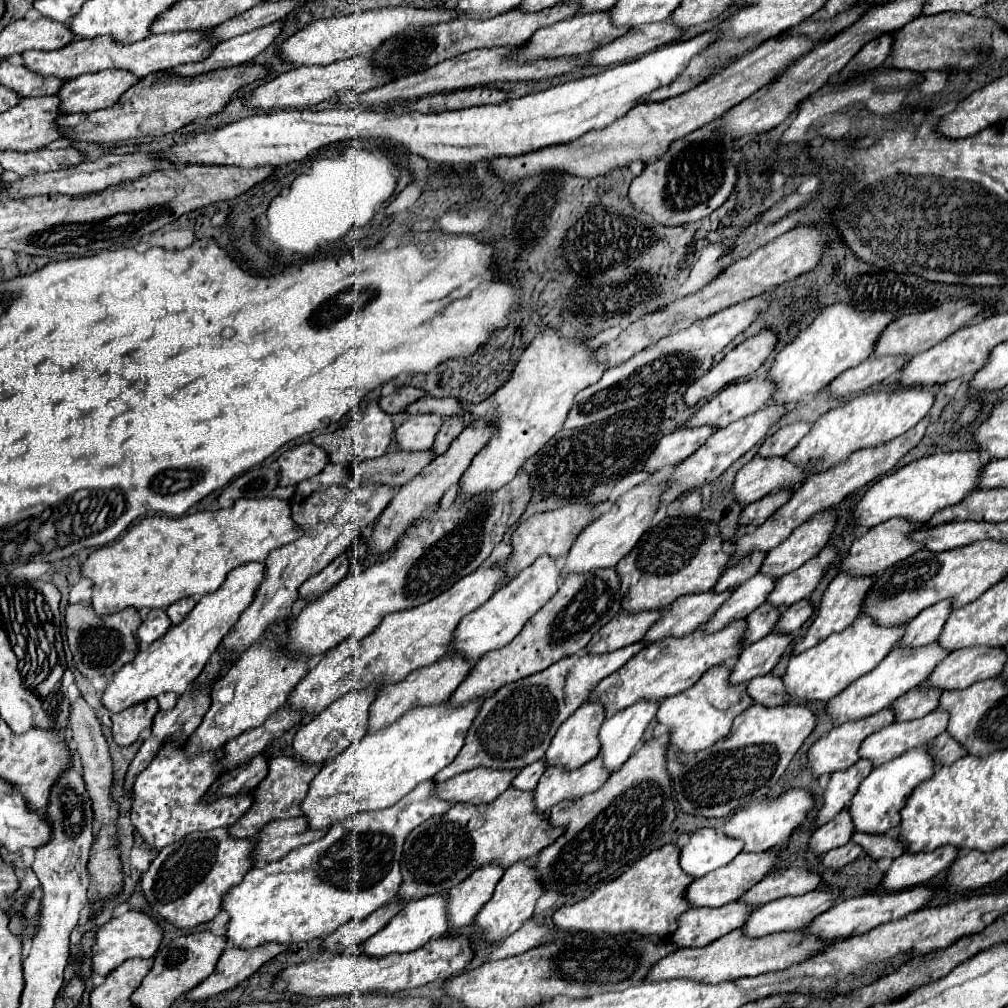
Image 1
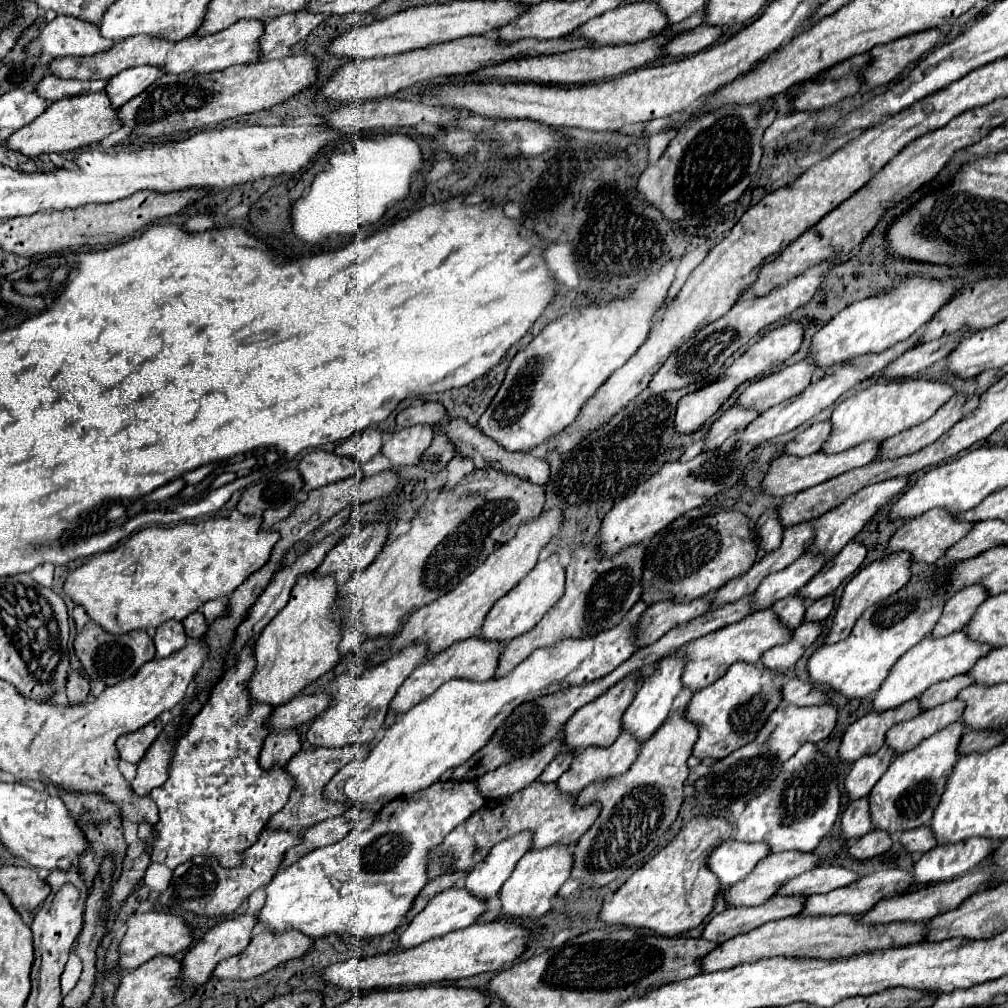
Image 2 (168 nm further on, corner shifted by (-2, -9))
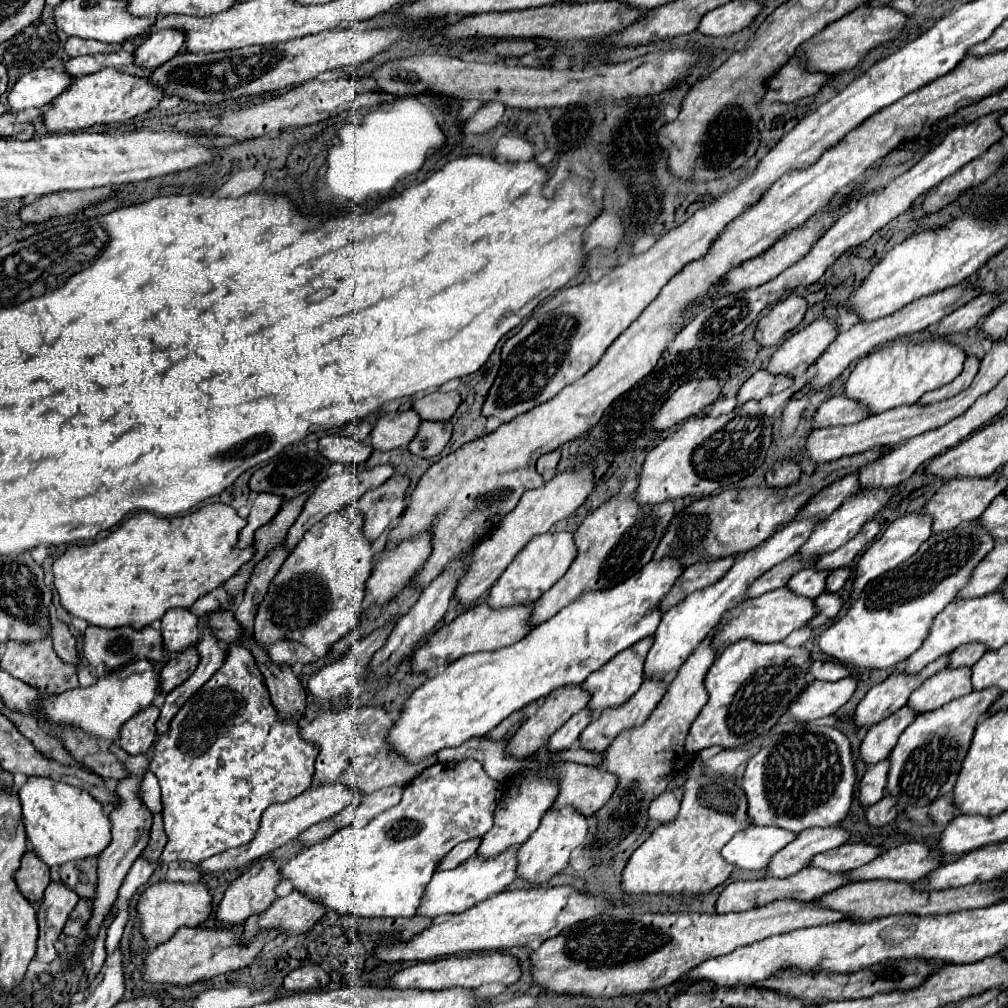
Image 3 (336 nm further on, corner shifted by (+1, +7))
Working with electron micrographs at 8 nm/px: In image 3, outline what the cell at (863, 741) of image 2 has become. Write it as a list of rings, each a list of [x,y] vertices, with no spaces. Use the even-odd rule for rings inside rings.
[[[950,654],[940,656],[938,660],[928,664],[916,676],[904,676],[904,672],[898,672],[894,676],[888,676],[884,682],[872,686],[856,708],[856,714],[854,714],[856,724],[858,726],[876,724],[876,722],[888,718],[898,708],[902,708],[908,702],[908,696],[916,688],[920,688],[926,678],[934,676],[936,672],[940,672],[942,668],[948,666],[948,656]]]

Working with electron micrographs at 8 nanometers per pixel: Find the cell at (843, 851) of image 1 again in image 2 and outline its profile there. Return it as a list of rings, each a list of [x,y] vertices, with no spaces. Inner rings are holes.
[[[873,830],[859,838],[855,844],[849,846],[847,856],[853,860],[869,860],[873,856],[879,856],[891,848],[891,836],[881,830]]]

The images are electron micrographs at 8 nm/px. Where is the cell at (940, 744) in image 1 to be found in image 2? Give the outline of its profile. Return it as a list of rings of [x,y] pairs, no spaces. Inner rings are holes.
[[[967,732],[959,742],[959,754],[967,756],[973,752],[987,752],[993,746],[1001,744],[1001,732]]]

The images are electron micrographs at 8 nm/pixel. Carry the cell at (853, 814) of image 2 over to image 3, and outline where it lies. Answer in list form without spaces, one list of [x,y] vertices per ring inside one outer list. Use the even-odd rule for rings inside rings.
[[[888,758],[870,766],[860,782],[860,802],[862,806],[876,804],[886,794],[888,782]]]

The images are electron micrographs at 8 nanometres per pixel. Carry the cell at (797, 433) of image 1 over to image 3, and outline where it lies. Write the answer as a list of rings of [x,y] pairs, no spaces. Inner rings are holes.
[[[840,394],[840,396],[832,396],[818,408],[818,412],[814,414],[814,428],[854,424],[868,416],[870,412],[864,412],[864,408],[856,404],[856,400],[848,400],[844,394]]]

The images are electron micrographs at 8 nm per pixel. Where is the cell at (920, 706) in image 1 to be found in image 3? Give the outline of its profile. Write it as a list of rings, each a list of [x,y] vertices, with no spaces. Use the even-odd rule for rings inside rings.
[[[966,644],[966,646],[960,646],[952,652],[950,656],[950,666],[952,668],[958,668],[958,666],[972,666],[976,664],[982,654],[986,652],[988,648],[984,648],[984,644]]]

